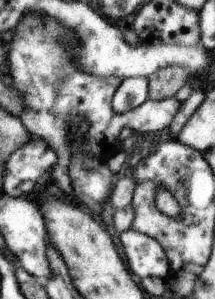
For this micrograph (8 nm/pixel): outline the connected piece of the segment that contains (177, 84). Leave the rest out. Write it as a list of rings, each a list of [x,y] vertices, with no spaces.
[[[181,66],[177,68],[161,68],[159,72],[151,74],[147,78],[149,82],[149,94],[147,100],[167,100],[177,94],[177,90],[189,82],[189,72]]]

